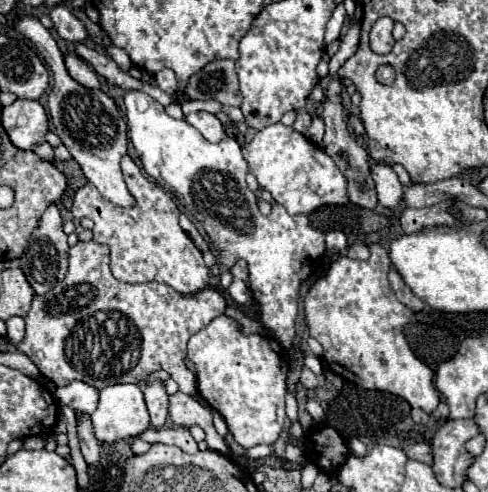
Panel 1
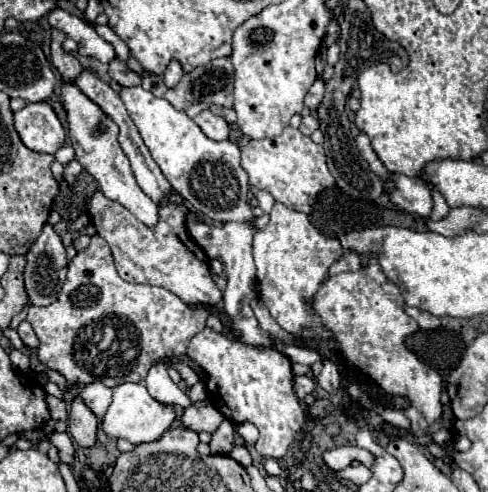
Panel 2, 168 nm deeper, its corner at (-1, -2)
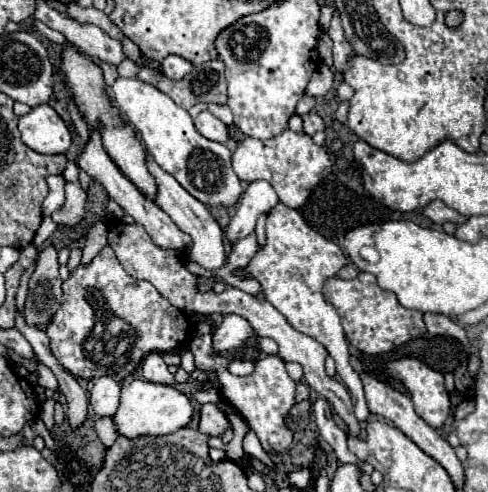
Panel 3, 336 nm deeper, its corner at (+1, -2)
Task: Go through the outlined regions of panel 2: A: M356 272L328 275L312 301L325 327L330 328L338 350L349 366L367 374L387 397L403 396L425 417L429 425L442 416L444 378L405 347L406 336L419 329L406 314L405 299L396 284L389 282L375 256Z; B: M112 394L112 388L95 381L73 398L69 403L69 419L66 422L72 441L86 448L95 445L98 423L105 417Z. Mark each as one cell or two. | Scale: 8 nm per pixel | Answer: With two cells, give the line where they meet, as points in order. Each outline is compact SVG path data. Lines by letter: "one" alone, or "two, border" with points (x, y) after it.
A: one
B: two, border (78, 397), (88, 408), (99, 420)

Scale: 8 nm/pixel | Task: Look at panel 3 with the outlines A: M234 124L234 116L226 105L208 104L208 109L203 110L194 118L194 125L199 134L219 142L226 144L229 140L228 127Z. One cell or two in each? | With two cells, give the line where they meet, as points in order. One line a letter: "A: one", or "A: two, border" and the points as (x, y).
A: two, border (207, 109), (218, 117), (228, 126)

